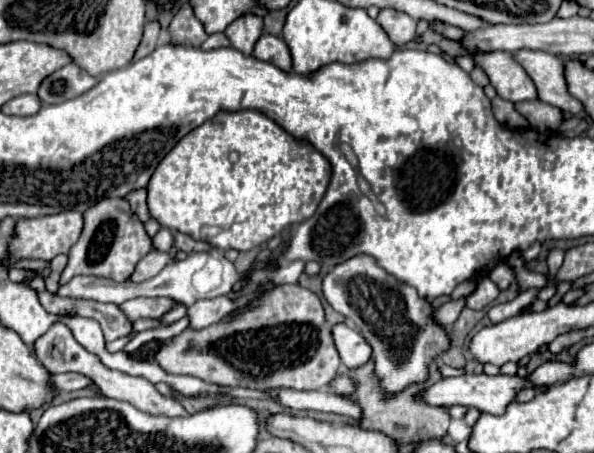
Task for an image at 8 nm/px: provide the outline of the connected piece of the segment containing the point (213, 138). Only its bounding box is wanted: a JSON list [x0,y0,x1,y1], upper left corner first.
[148,109,330,251]

